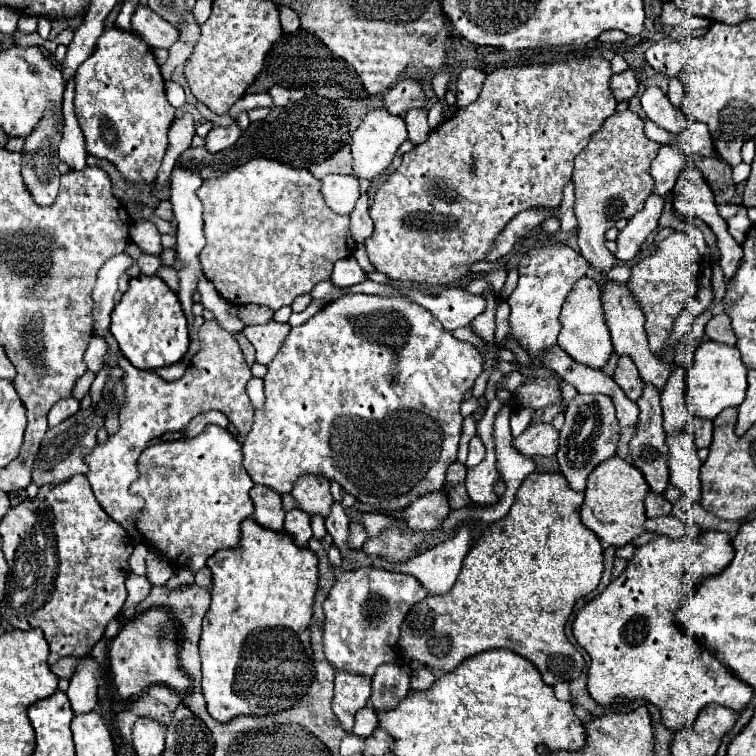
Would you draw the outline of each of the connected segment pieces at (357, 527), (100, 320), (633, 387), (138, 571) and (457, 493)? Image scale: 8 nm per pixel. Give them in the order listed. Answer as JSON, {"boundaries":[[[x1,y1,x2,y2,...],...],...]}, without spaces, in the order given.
{"boundaries":[[[351,521,351,537,349,537,349,545,353,545,355,549,359,549,367,539,367,531,363,527,361,521]],[[125,253,115,255,113,259,109,259,101,269,99,269,99,277,93,289,93,333,97,337,105,337,105,333,109,331,109,315,115,307,113,297,117,291,117,279,123,271,127,271,127,267,133,263,133,259]],[[627,355,619,357,617,369,615,369,615,373,613,373,613,379,615,379,615,383,623,389,623,393,627,393,627,397,629,397,631,401,637,401,637,399,641,397,645,383,641,381,639,371,635,369,635,363,631,361,631,357,627,357]],[[143,543,135,545,135,551,129,559,129,565,131,565,131,571,135,575,145,575,145,555,147,555,147,547]],[[464,483,449,491,448,500,451,510,460,509,471,504]]]}

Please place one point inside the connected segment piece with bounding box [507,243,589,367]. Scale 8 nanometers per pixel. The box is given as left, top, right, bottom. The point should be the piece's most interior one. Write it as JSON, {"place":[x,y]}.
{"place":[546,275]}

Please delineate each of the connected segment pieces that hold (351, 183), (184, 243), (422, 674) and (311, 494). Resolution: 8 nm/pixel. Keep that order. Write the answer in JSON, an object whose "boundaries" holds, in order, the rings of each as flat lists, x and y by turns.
{"boundaries":[[[327,175,321,179,321,195,329,209,349,215,359,199,359,181,353,175]],[[175,165,173,167,173,177,171,177,171,203,173,203,173,213,175,213,175,219,177,219,177,253,183,261,183,267,179,271,179,301,181,301,181,307,187,315,187,321,193,323,193,315,191,315,191,305,193,305,193,291,197,289,197,279,201,275,201,263,199,263,199,251,203,249,205,245,205,237,203,237,203,219,201,219,201,213,203,213,203,205,199,201,199,197,195,195,195,191,199,189,199,185,203,183,201,175,197,171,193,171,191,167,185,167,185,165]],[[417,667,415,669,415,675,411,677,411,689,413,691,427,691,431,685,433,685,435,677,429,669,423,669,423,667]],[[305,475,299,479,299,483,293,487,291,495,297,501,297,507,309,515,321,515,327,517,333,505,333,497,329,491,331,483,317,475]]]}

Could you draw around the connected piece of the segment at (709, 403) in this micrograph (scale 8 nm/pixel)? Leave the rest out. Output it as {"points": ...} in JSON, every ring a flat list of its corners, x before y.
{"points":[[715,341,701,343,695,361,687,373,687,405,689,411,703,419,715,419,727,407,739,407,747,391,747,367,741,361,739,349]]}

